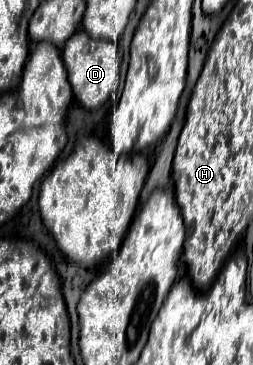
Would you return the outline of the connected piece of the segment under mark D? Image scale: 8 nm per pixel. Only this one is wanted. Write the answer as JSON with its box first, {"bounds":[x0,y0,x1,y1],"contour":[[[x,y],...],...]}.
{"bounds":[62,31,118,109],"contour":[[[78,31],[64,43],[62,49],[62,59],[68,71],[68,81],[72,85],[72,91],[76,99],[86,107],[86,109],[98,109],[102,107],[112,91],[118,89],[118,49],[114,43],[108,43],[108,39],[90,39],[86,31]]]}

